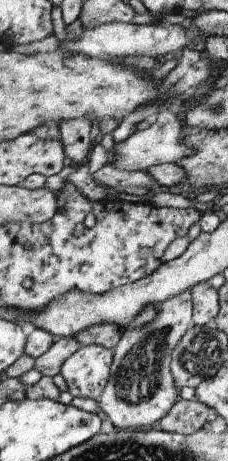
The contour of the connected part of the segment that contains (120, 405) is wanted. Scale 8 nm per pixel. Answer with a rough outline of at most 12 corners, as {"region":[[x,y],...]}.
{"region":[[192,290],[122,330],[97,400],[116,430],[147,430],[180,398],[171,353]]}

